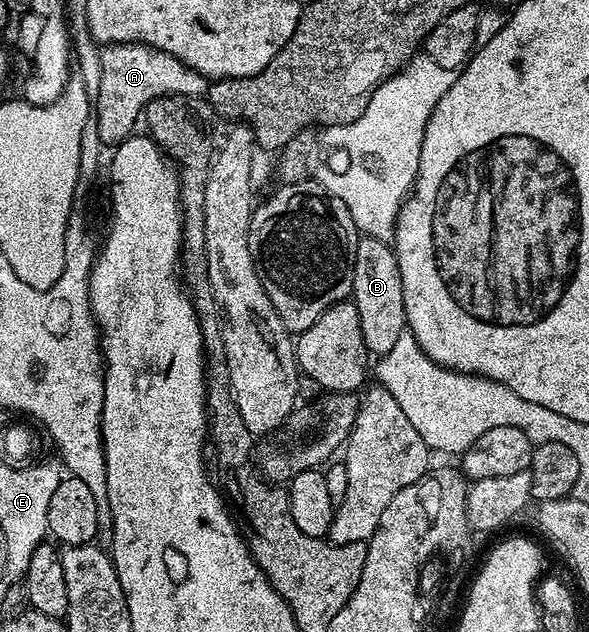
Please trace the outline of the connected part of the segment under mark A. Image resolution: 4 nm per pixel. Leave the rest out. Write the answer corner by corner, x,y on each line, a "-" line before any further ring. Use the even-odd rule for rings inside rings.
113,43
102,48
103,68
101,69
100,91
95,95
93,114
97,117
97,133
100,144
118,145
131,138
136,130
135,122
140,122
147,106
162,95
197,95
202,96
208,90
209,80
185,65
177,57
148,47
145,43

